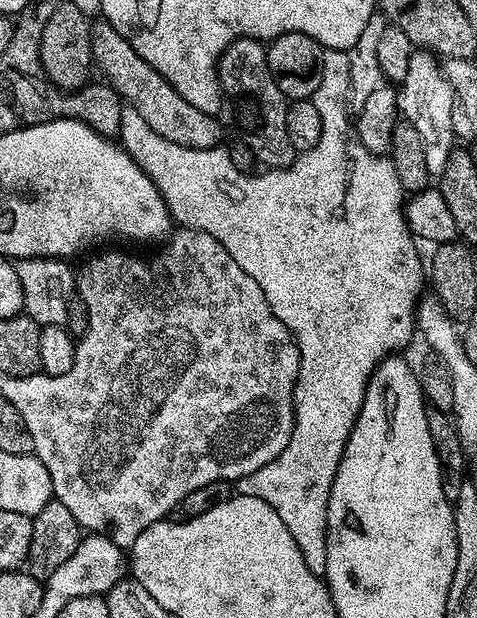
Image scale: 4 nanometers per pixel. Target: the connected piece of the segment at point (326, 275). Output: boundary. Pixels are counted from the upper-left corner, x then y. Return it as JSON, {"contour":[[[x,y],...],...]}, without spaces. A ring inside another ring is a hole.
{"contour":[[[372,29],[365,30],[363,36],[359,36],[359,40],[350,50],[330,50],[323,53],[323,76],[319,80],[319,88],[311,99],[315,104],[315,108],[319,108],[319,116],[323,119],[323,136],[319,136],[319,144],[315,144],[315,148],[298,153],[296,155],[297,159],[286,170],[269,170],[266,174],[237,170],[231,164],[228,149],[225,148],[196,150],[195,148],[175,144],[171,140],[159,136],[159,132],[151,129],[147,124],[147,120],[143,120],[143,116],[139,116],[139,112],[132,108],[125,108],[121,111],[120,145],[124,146],[126,152],[133,157],[135,164],[139,164],[139,168],[143,168],[143,172],[147,172],[147,176],[155,184],[155,188],[159,188],[172,221],[174,223],[181,222],[177,224],[184,224],[186,227],[202,230],[211,236],[215,236],[219,240],[219,244],[223,244],[223,248],[227,248],[231,260],[235,260],[235,264],[239,264],[239,268],[243,268],[243,272],[247,272],[247,276],[251,276],[251,280],[255,280],[255,284],[259,284],[259,288],[263,288],[263,296],[267,300],[271,312],[275,312],[275,316],[279,316],[279,320],[283,320],[283,324],[292,332],[293,338],[297,341],[301,367],[299,368],[299,376],[295,380],[295,392],[293,393],[291,440],[287,440],[287,448],[283,448],[283,452],[279,452],[279,456],[275,460],[263,464],[263,468],[259,468],[247,476],[238,478],[235,483],[235,490],[237,494],[243,496],[255,496],[259,500],[271,504],[271,508],[275,508],[275,512],[279,512],[279,520],[283,520],[283,524],[287,524],[291,536],[295,536],[295,544],[299,544],[299,552],[303,552],[303,560],[307,560],[307,568],[311,568],[311,572],[319,575],[324,575],[325,565],[327,564],[325,529],[327,528],[327,504],[331,496],[331,484],[335,480],[335,472],[339,468],[343,448],[351,436],[351,428],[359,416],[359,408],[363,408],[365,385],[369,382],[370,376],[373,375],[373,369],[381,361],[390,357],[394,352],[401,352],[401,349],[412,340],[413,334],[415,338],[415,315],[418,301],[423,294],[423,291],[421,291],[423,262],[421,266],[421,254],[417,251],[418,243],[415,241],[413,233],[409,231],[409,226],[405,223],[403,191],[399,184],[399,176],[395,176],[395,168],[388,157],[372,154],[370,150],[363,148],[363,144],[357,141],[351,133],[351,123],[363,108],[363,100],[367,100],[367,96],[371,96],[371,92],[381,81],[381,69],[377,59],[377,43]]]}

